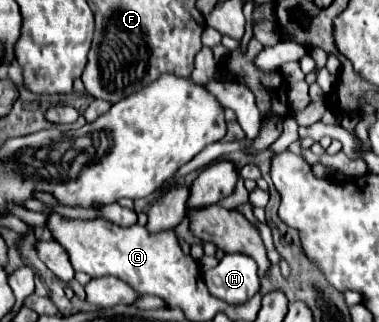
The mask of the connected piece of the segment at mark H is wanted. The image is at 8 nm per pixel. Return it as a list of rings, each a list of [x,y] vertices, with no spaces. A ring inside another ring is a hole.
[[[226,254],[216,268],[204,272],[204,284],[208,292],[228,304],[242,304],[250,300],[260,290],[260,278],[256,272],[256,262],[248,254]]]

